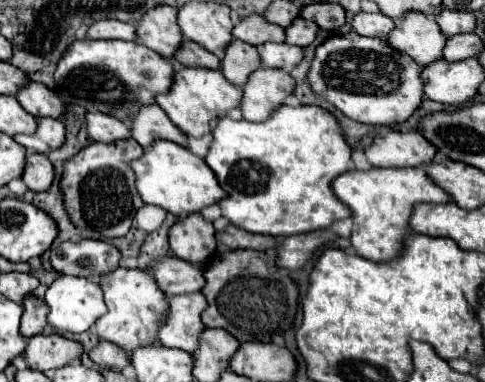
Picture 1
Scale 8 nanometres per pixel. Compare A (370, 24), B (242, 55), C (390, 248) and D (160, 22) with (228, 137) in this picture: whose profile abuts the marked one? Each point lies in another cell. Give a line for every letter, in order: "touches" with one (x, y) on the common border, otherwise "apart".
A: apart
B: apart
C: touches (336, 195)
D: apart

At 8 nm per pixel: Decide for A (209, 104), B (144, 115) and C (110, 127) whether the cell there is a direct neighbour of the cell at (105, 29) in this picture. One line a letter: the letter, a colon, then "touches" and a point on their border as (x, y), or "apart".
A: apart
B: apart
C: apart

